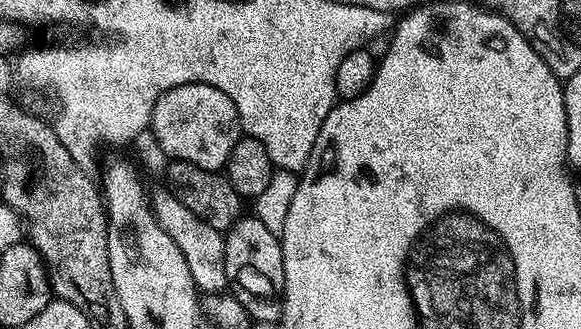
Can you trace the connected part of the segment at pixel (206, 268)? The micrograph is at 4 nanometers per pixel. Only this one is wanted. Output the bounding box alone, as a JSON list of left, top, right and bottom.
[151,187,229,295]

